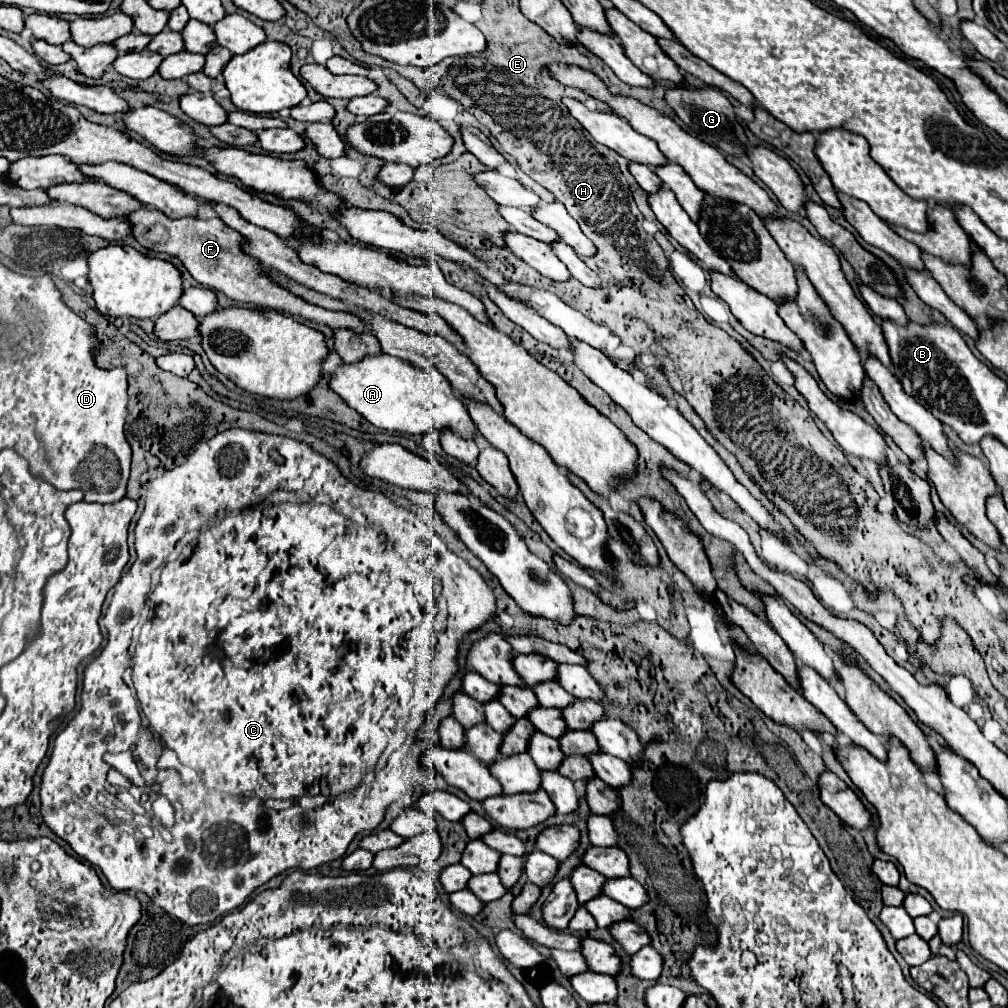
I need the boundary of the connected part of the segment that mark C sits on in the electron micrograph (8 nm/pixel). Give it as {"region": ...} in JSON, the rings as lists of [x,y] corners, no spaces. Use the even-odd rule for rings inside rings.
{"region":[[[230,428],[230,430],[224,430],[224,432],[216,434],[212,440],[200,444],[192,452],[192,456],[186,458],[186,462],[182,466],[164,472],[160,478],[156,478],[150,484],[148,498],[146,498],[146,508],[144,508],[142,516],[136,522],[134,534],[136,534],[138,558],[130,566],[130,570],[124,572],[122,578],[118,580],[118,584],[114,586],[112,602],[110,602],[110,606],[104,614],[104,626],[108,630],[108,644],[100,652],[100,656],[96,656],[86,666],[86,670],[84,670],[84,688],[82,688],[82,708],[70,720],[70,724],[58,734],[58,738],[54,742],[54,752],[50,756],[48,766],[44,768],[44,774],[42,774],[42,788],[40,788],[42,816],[44,816],[44,822],[50,826],[50,830],[56,836],[60,836],[62,840],[66,840],[78,856],[82,856],[84,860],[88,860],[90,864],[94,864],[102,870],[102,874],[106,876],[108,884],[114,890],[134,890],[134,892],[142,890],[150,896],[150,900],[156,906],[160,906],[168,914],[174,914],[182,922],[186,922],[190,926],[208,924],[208,922],[214,922],[216,918],[224,916],[226,912],[242,906],[246,902],[246,898],[258,886],[262,886],[272,876],[278,876],[288,868],[310,870],[318,864],[326,864],[330,860],[342,858],[348,844],[352,842],[352,838],[358,832],[374,830],[382,822],[386,806],[390,802],[398,800],[406,792],[406,784],[402,782],[402,778],[398,778],[398,772],[392,770],[394,760],[389,760],[389,758],[393,752],[401,749],[406,741],[407,733],[404,727],[407,720],[409,720],[411,706],[414,705],[412,703],[414,700],[414,698],[412,699],[412,676],[414,676],[412,670],[416,668],[416,658],[424,666],[430,666],[430,662],[434,658],[430,670],[434,668],[432,672],[438,674],[438,688],[442,688],[448,680],[444,674],[446,672],[454,674],[458,670],[456,668],[456,646],[458,646],[458,642],[462,640],[462,636],[466,632],[482,626],[488,618],[492,618],[494,612],[496,612],[496,604],[494,604],[494,594],[486,586],[482,576],[472,566],[468,566],[468,562],[464,562],[462,558],[452,554],[446,548],[446,544],[436,536],[436,532],[432,528],[428,528],[416,514],[392,504],[382,492],[368,492],[368,490],[356,488],[352,482],[348,482],[340,474],[340,470],[328,458],[314,452],[308,444],[286,438],[286,436],[274,436],[274,434],[264,434],[264,432],[248,432],[248,430],[240,430],[240,428]],[[276,492],[304,492],[312,500],[318,498],[318,496],[326,496],[334,508],[330,508],[326,504],[315,504],[311,501],[284,502],[280,505],[268,504],[270,496],[274,496]],[[152,550],[164,550],[166,552],[168,560],[166,560],[164,566],[162,566],[162,556],[160,556],[160,564],[156,564],[158,560],[152,554]],[[156,566],[162,566],[160,582],[158,582],[156,590],[150,594],[150,616],[148,616],[146,624],[142,626],[142,632],[138,636],[138,644],[134,648],[134,656],[130,656],[128,646],[132,642],[132,630],[140,622],[140,612],[146,604],[146,596],[148,596],[148,590],[150,590],[150,574],[156,570]],[[438,580],[440,580],[440,592],[446,598],[446,606],[448,606],[444,626],[446,626],[446,632],[452,630],[452,638],[450,636],[434,638],[436,598],[438,598],[436,596],[436,584],[438,584]],[[130,660],[132,660],[132,680],[134,680],[136,696],[142,704],[142,710],[144,710],[146,718],[150,720],[150,730],[156,732],[166,742],[166,746],[172,748],[178,754],[180,760],[168,748],[164,748],[162,754],[160,754],[162,746],[158,742],[158,736],[152,734],[148,728],[142,728],[136,698],[134,698],[132,690],[122,680],[124,666],[128,666]],[[122,750],[132,752],[134,762],[140,766],[140,774],[142,774],[144,782],[154,782],[154,786],[160,785],[162,794],[156,794],[156,798],[152,802],[152,811],[161,823],[166,825],[166,828],[172,827],[172,830],[170,830],[172,840],[164,840],[160,834],[154,834],[152,838],[144,838],[142,844],[136,844],[136,836],[126,834],[122,824],[112,824],[104,814],[100,814],[98,810],[88,806],[78,796],[80,794],[78,790],[95,790],[95,797],[96,794],[104,792],[106,786],[108,786],[106,778],[108,778],[108,770],[110,769],[110,765],[104,762],[104,754],[116,754],[116,752],[122,752]],[[156,762],[158,762],[160,768],[178,770],[180,776],[178,783],[174,779],[169,782],[162,779],[166,778],[170,772],[160,770],[156,766]],[[223,792],[242,794],[242,796],[258,796],[258,798],[264,798],[264,800],[268,800],[268,798],[298,798],[302,794],[326,794],[326,796],[340,794],[340,798],[332,798],[328,804],[312,808],[312,810],[302,810],[298,804],[292,804],[290,808],[276,810],[272,806],[266,806],[262,800],[254,800],[254,798],[250,798],[250,800],[248,798],[222,800]],[[176,804],[181,805],[180,812],[176,812],[179,811],[178,808],[173,807]]]}

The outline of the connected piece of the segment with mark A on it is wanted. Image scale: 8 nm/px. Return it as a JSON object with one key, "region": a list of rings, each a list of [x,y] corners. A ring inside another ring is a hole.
{"region":[[[388,354],[368,356],[356,364],[340,366],[330,380],[330,386],[340,394],[350,408],[360,412],[376,428],[402,434],[428,434],[428,430],[452,430],[462,438],[482,440],[476,430],[468,408],[454,394],[448,378],[444,378],[436,368],[416,368],[402,358],[392,358]]]}

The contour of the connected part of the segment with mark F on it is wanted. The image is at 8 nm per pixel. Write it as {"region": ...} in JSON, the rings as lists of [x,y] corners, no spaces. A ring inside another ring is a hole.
{"region":[[[142,208],[134,214],[130,214],[128,220],[132,224],[134,238],[144,248],[156,250],[156,252],[166,252],[166,254],[180,258],[194,280],[198,280],[200,284],[204,284],[212,290],[224,292],[228,298],[232,298],[236,302],[252,304],[262,310],[276,310],[282,314],[300,316],[300,318],[312,320],[316,324],[326,324],[332,330],[340,330],[340,328],[356,330],[356,332],[366,330],[364,320],[356,318],[356,314],[348,314],[344,310],[324,310],[322,306],[312,306],[310,302],[304,302],[304,298],[294,298],[294,294],[290,290],[284,290],[284,286],[280,286],[278,282],[272,282],[272,278],[268,278],[268,274],[264,274],[262,264],[256,262],[256,258],[252,258],[250,254],[244,254],[244,248],[242,248],[244,238],[236,230],[224,226],[224,222],[220,222],[220,218],[210,218],[210,220],[178,218],[178,220],[172,220],[172,218],[164,216],[160,210]]]}

